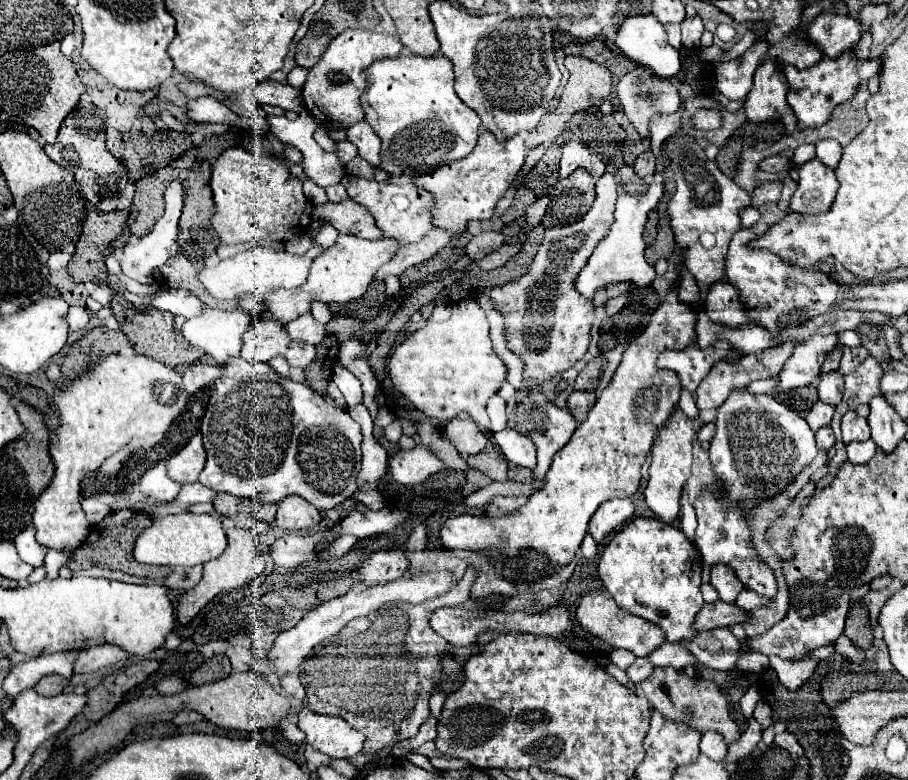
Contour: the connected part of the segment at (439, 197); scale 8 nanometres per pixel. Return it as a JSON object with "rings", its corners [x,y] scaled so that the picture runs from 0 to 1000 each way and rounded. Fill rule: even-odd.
{"rings":[[[530,169],[525,187],[517,200],[503,208],[494,208],[475,223],[459,228],[457,233],[477,249],[477,287],[510,297],[517,282],[539,282],[547,256],[558,246],[567,226],[572,223],[580,200],[580,190],[572,174],[550,182],[541,169]]]}

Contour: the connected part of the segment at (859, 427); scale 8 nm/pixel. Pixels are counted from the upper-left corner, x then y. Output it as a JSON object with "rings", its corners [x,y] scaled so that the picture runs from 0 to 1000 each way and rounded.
{"rings":[[[935,526],[928,538],[926,538],[926,556],[928,556],[928,567],[939,567],[939,564],[957,564],[957,544],[953,536],[948,536],[942,526]]]}

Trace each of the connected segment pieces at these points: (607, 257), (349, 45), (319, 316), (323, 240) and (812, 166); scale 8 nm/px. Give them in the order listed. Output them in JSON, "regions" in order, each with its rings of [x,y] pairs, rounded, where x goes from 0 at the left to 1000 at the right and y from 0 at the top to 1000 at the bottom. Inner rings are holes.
{"regions":[[[[724,215],[719,231],[715,233],[715,244],[710,251],[693,251],[693,249],[684,249],[680,254],[680,269],[677,269],[677,285],[671,295],[671,300],[655,315],[653,326],[649,328],[644,344],[638,349],[635,359],[633,359],[633,372],[644,379],[644,382],[653,382],[655,372],[673,364],[673,362],[697,362],[699,367],[715,367],[721,356],[721,349],[717,346],[717,341],[710,336],[708,331],[708,321],[710,321],[710,310],[708,310],[708,292],[713,285],[713,274],[715,269],[719,269],[730,249],[730,228],[728,228],[728,218]]],[[[384,38],[376,41],[371,51],[365,51],[362,62],[354,72],[351,82],[340,90],[338,105],[334,110],[334,131],[340,146],[345,146],[351,159],[360,159],[365,164],[382,164],[389,156],[400,154],[398,121],[402,115],[402,90],[409,79],[426,72],[439,72],[444,56],[437,46],[420,44],[413,38]]],[[[345,387],[343,390],[343,405],[349,410],[349,413],[354,413],[354,415],[360,415],[362,410],[365,410],[365,397],[362,397],[362,392],[360,390],[356,390],[356,387]]],[[[358,290],[358,292],[354,292],[354,297],[347,303],[347,310],[351,313],[351,315],[356,315],[356,318],[362,318],[367,310],[369,310],[369,305],[371,305],[371,295],[367,292],[367,290]]],[[[902,203],[891,205],[880,215],[880,233],[873,254],[871,269],[884,274],[904,274],[911,272],[922,249],[922,226],[920,218],[909,213]]]]}

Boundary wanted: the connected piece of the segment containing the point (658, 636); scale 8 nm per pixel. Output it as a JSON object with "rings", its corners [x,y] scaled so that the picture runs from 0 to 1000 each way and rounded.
{"rings":[[[651,756],[644,764],[640,764],[633,779],[633,792],[642,808],[660,818],[664,826],[695,833],[699,841],[713,841],[732,821],[732,813],[728,810],[728,805],[724,805],[724,800],[715,800],[713,795],[684,782],[666,756]]]}

